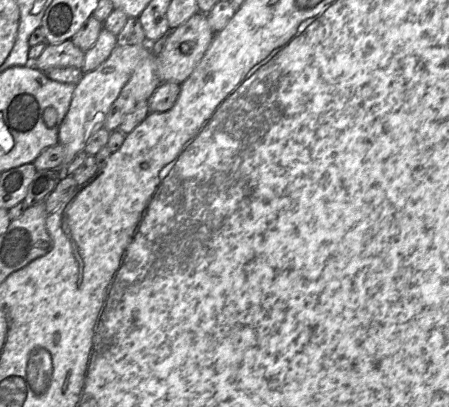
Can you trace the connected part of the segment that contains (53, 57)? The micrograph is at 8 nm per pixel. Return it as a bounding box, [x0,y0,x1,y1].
[31,39,86,71]

